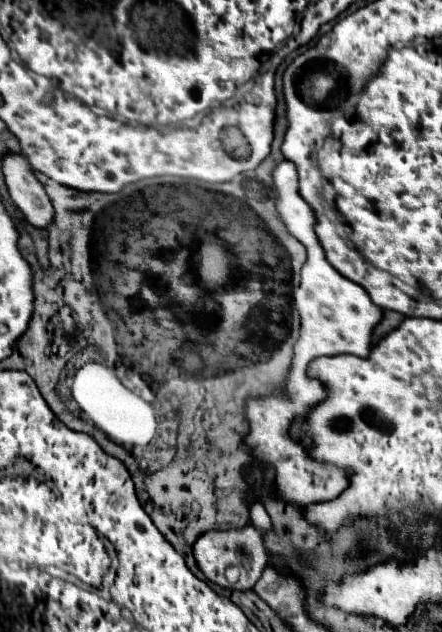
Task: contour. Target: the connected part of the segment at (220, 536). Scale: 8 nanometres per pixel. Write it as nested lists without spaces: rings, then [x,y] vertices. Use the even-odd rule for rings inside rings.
[[[247,525],[243,529],[231,529],[231,531],[207,531],[197,541],[193,543],[193,557],[201,573],[205,575],[207,581],[213,585],[219,585],[223,589],[237,589],[237,591],[247,591],[251,589],[263,575],[265,565],[267,565],[267,553],[263,549],[261,535],[255,527]],[[227,567],[239,567],[239,581],[229,583],[225,579]]]

